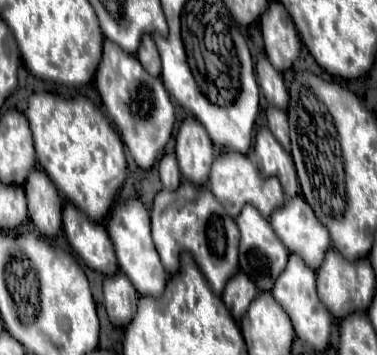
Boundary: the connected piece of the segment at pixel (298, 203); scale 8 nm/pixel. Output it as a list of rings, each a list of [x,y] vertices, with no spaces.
[[[303,197],[285,199],[285,205],[269,217],[269,223],[271,223],[275,235],[281,239],[281,243],[287,247],[289,253],[299,255],[305,261],[305,265],[311,267],[313,271],[319,269],[319,265],[325,257],[325,251],[331,247],[331,239],[329,239],[329,231],[325,231],[325,227],[313,215],[311,207],[305,203]]]

